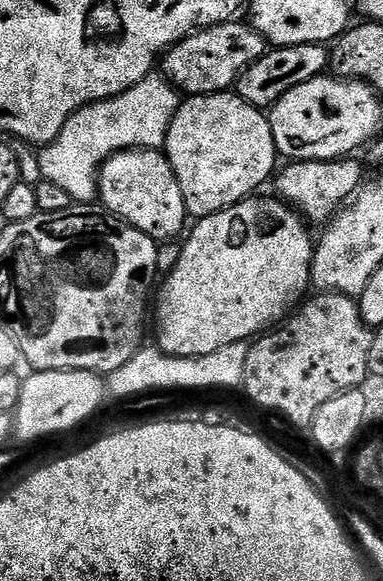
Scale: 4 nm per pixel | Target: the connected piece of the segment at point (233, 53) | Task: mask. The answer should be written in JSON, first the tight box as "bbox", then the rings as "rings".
{"bbox":[161,19,268,97],"rings":[[[232,19],[190,33],[171,46],[161,58],[161,72],[183,95],[200,97],[210,93],[226,93],[238,82],[241,74],[267,52],[268,41],[250,23],[243,22],[242,25],[239,19]]]}

